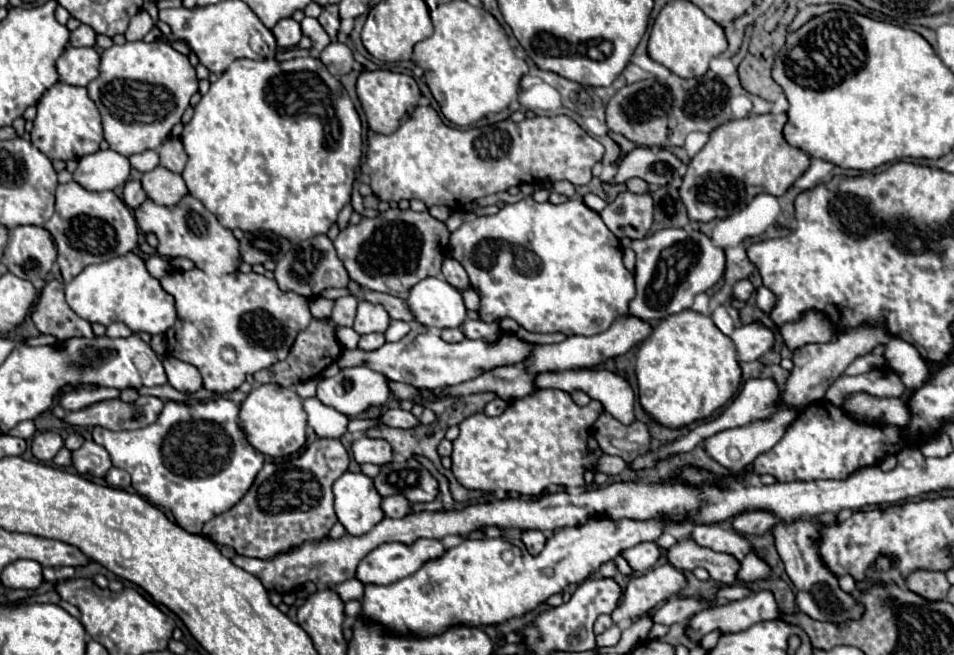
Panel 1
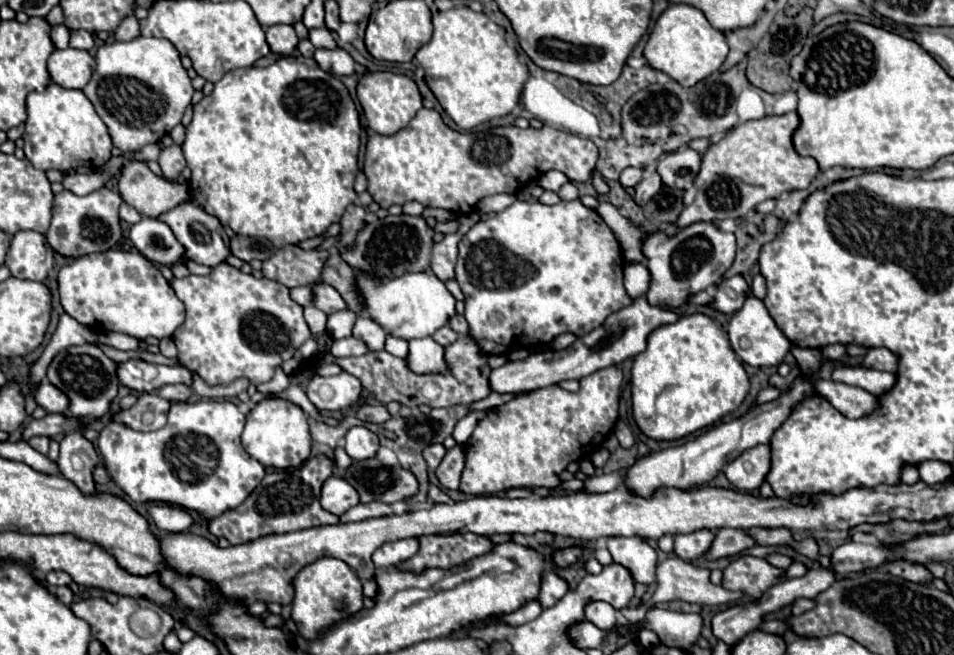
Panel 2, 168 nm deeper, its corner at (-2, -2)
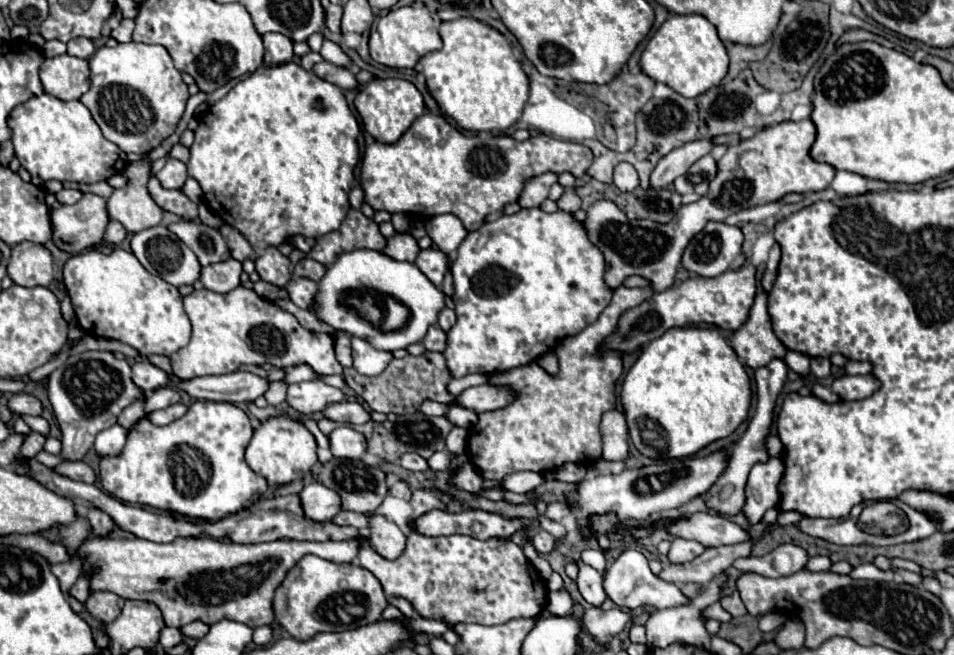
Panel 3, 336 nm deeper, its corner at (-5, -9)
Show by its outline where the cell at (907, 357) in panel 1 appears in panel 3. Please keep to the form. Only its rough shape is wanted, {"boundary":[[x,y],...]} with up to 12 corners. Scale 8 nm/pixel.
{"boundary":[[847,362],[847,374],[871,374],[871,362]]}

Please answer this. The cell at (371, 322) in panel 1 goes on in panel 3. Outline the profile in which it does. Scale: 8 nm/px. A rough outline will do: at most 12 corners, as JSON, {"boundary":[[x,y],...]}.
{"boundary":[[365,338],[353,340],[353,368],[377,376],[393,360]]}

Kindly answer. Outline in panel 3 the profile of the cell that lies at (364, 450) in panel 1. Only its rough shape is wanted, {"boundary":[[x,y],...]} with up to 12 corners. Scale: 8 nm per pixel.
{"boundary":[[349,426],[329,434],[337,458],[359,460],[367,452],[363,434]]}

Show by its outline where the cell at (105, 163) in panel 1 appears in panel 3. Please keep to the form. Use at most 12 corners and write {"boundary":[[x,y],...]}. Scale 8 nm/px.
{"boundary":[[63,188],[57,192],[61,204],[75,204],[83,196],[81,190]]}

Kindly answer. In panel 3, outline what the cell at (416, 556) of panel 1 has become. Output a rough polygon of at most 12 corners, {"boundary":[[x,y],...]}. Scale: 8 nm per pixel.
{"boundary":[[371,514],[369,542],[387,560],[403,554],[407,536]]}

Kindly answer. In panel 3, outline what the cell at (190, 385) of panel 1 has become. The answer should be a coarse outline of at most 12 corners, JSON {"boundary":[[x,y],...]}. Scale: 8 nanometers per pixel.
{"boundary":[[157,388],[145,402],[153,412],[181,402],[175,388]]}

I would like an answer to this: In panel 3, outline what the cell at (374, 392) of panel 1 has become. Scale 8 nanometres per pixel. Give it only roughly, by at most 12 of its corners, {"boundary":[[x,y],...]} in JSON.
{"boundary":[[323,380],[291,384],[287,404],[319,414],[345,394]]}

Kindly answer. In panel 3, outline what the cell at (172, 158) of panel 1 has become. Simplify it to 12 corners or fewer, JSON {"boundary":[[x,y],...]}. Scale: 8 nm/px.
{"boundary":[[175,158],[157,172],[163,188],[181,188],[187,166]]}

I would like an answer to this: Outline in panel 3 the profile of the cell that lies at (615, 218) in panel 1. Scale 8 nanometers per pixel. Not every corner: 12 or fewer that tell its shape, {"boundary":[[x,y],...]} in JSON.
{"boundary":[[711,140],[683,144],[659,160],[649,178],[667,188],[693,162],[709,154]]}

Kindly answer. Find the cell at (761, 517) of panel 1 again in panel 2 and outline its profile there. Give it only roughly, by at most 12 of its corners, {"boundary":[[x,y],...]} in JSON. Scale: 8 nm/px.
{"boundary":[[744,529],[716,531],[704,559],[736,557],[754,545]]}

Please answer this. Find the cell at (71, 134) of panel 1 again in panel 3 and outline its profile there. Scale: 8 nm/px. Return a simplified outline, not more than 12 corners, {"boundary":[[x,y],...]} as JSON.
{"boundary":[[51,94],[7,122],[21,166],[91,184],[125,170],[81,100]]}

